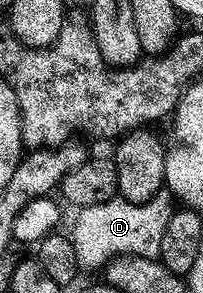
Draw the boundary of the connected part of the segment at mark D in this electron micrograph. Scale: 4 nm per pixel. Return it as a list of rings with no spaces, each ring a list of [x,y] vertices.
[[[165,188],[156,192],[147,203],[130,203],[117,197],[104,204],[81,207],[77,211],[78,219],[74,222],[72,233],[79,267],[86,269],[87,266],[94,270],[98,266],[99,269],[122,254],[158,258],[160,240],[164,240],[164,228],[168,228],[168,220],[175,209],[172,195]]]

